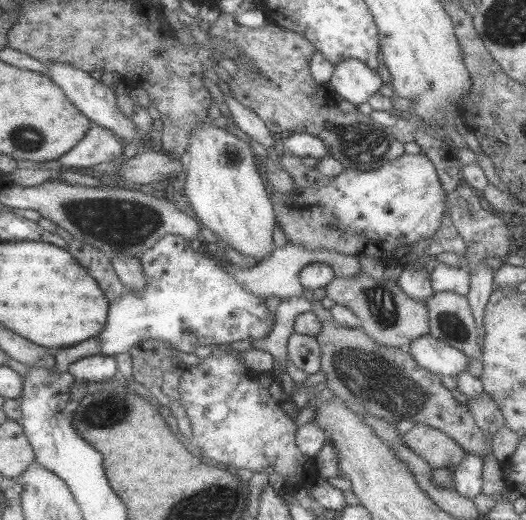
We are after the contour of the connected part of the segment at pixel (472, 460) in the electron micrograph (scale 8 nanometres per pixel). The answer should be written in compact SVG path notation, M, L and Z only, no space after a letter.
M466 453L461 464L453 469L456 492L469 498L476 498L483 490L484 460L479 455Z

